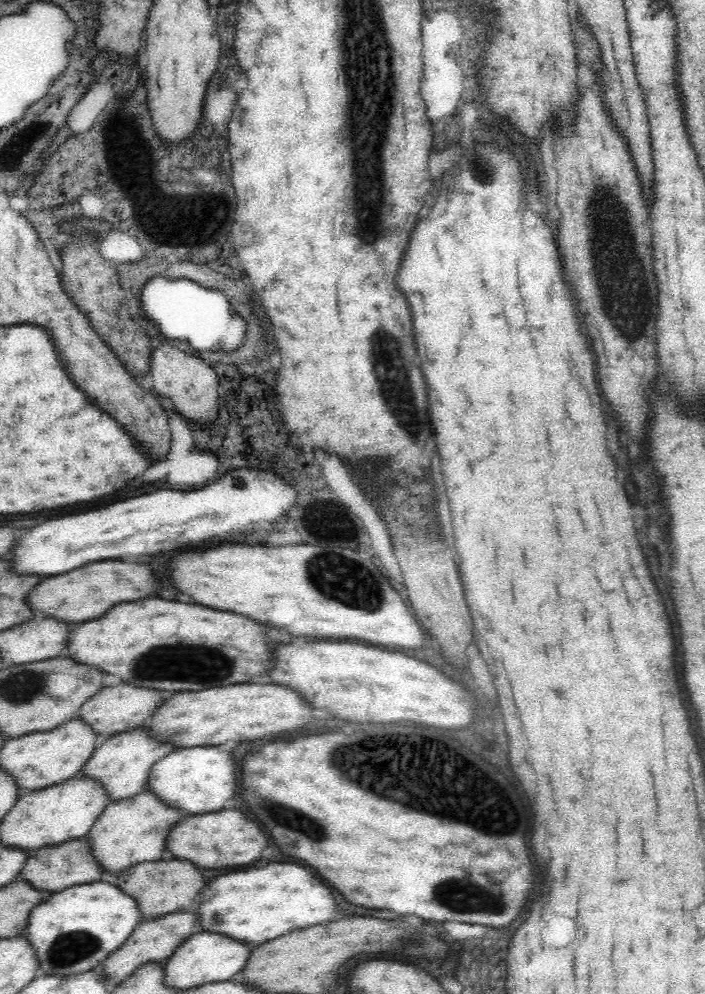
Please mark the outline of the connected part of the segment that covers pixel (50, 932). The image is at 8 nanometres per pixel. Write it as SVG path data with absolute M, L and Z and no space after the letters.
M92 882L88 886L72 886L62 892L49 893L46 899L36 908L32 908L28 926L24 936L28 937L38 955L38 972L35 976L78 974L100 965L116 950L120 950L124 942L130 938L136 926L142 921L142 911L136 898L124 892L114 882Z

